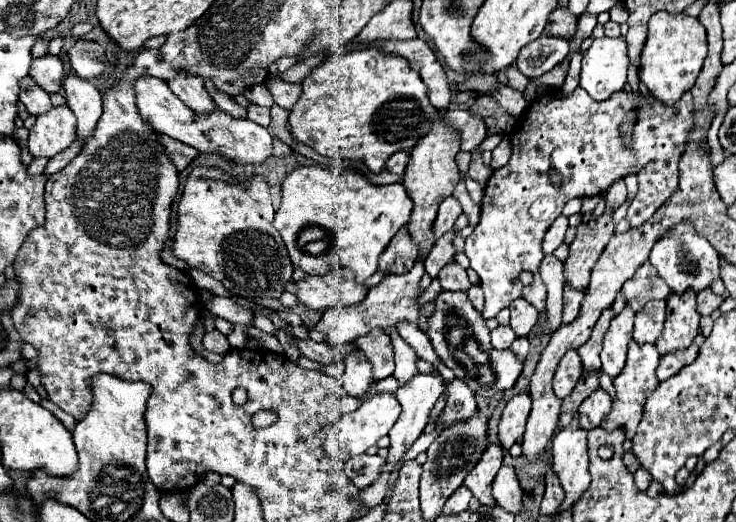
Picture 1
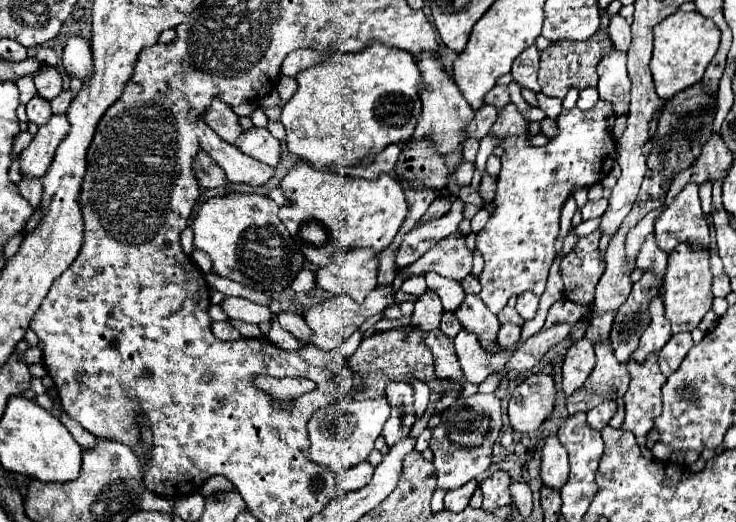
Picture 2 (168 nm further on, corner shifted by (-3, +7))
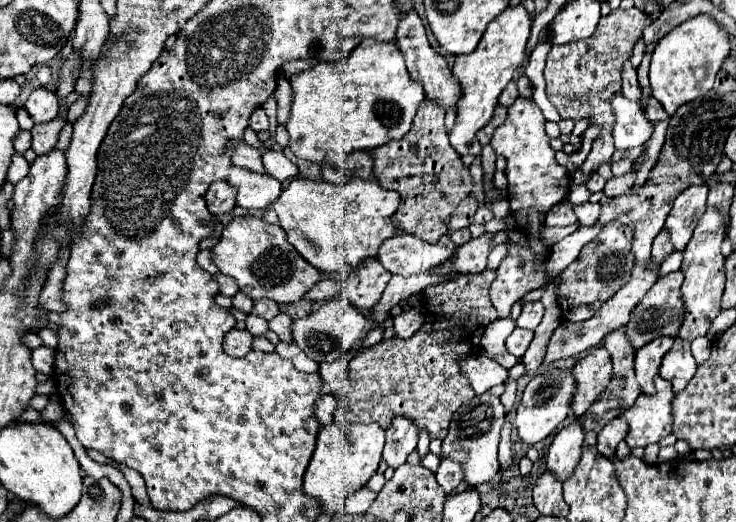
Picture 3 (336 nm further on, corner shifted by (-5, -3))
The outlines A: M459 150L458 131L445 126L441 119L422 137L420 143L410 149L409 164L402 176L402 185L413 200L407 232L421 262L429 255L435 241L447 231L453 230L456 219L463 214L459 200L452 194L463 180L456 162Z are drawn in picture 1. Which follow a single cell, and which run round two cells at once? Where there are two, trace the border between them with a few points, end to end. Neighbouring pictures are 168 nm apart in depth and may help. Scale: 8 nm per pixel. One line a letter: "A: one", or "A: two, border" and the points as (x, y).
A: two, border (451, 194), (438, 205), (432, 224), (433, 234), (437, 238)

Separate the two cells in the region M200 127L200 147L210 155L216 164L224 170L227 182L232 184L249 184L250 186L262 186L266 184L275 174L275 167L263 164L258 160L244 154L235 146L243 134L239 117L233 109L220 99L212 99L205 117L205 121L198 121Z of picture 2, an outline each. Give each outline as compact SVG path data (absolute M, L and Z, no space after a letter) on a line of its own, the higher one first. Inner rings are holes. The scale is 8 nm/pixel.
M212 99L205 117L205 124L228 144L237 144L243 134L239 117L228 104L220 99Z
M198 121L200 127L200 147L210 155L216 164L224 170L227 182L262 186L275 174L275 167L263 164L244 154L235 145L228 144L205 121Z

